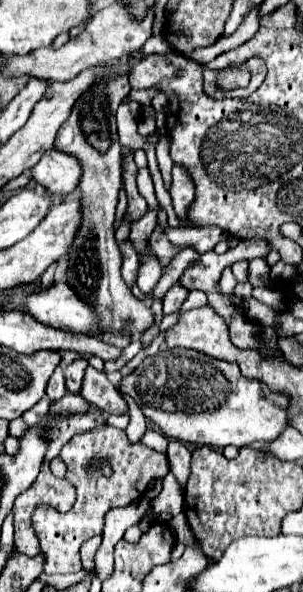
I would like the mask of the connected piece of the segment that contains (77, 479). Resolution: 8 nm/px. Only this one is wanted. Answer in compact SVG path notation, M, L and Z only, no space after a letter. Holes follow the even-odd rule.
M111 425L99 427L97 431L91 431L89 435L77 435L77 439L71 439L59 455L65 465L67 473L65 479L75 487L77 501L67 513L59 513L57 509L49 505L37 505L31 517L31 525L39 539L39 551L45 557L43 571L45 573L77 573L81 571L81 559L79 559L79 547L93 535L99 535L103 531L103 519L105 513L117 505L133 503L137 497L143 497L149 483L157 477L165 477L169 473L167 455L157 453L143 443L131 445L127 441L125 431L119 431ZM99 459L107 459L111 465L111 475L103 475L99 471Z

